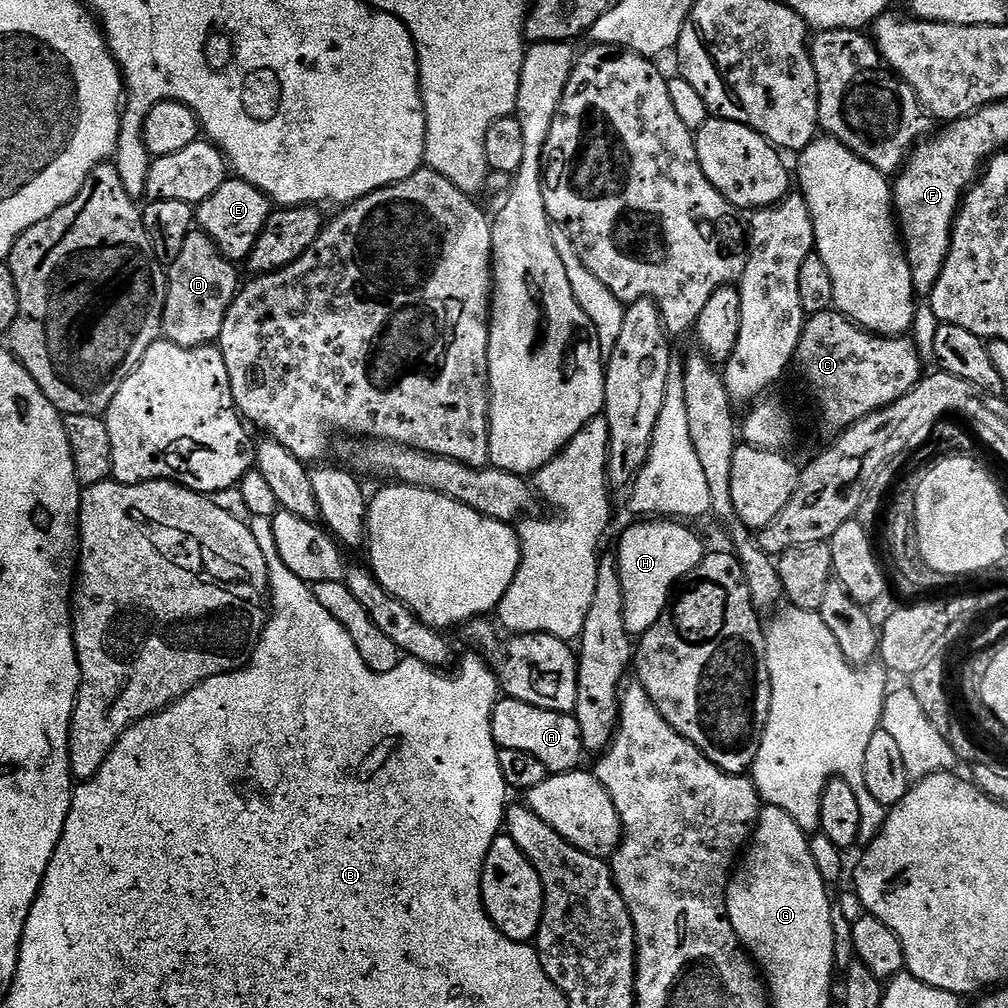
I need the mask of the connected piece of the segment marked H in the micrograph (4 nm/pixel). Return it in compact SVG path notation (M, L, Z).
M672 518L648 520L645 524L632 524L620 536L620 553L614 556L624 591L624 621L629 636L643 636L664 613L674 589L689 576L706 555L706 547L687 528L687 523Z

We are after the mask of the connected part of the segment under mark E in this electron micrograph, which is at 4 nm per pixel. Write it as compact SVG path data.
M239 178L225 179L223 186L195 209L199 227L220 247L220 253L233 262L247 261L254 250L269 216L274 211L273 201L252 184Z

